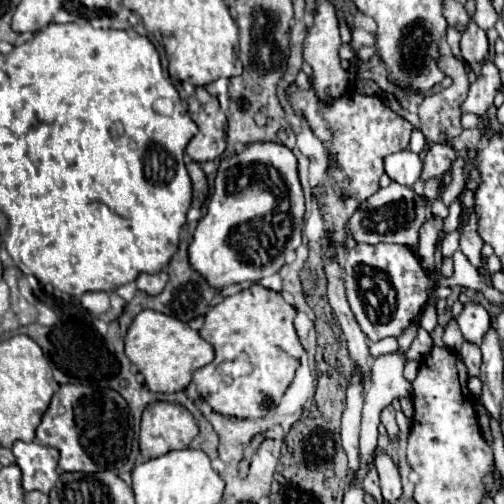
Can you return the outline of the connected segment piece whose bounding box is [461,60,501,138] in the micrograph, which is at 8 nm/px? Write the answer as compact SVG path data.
M487 60L487 64L483 64L481 68L481 78L477 78L475 84L471 84L469 94L465 98L465 102L461 104L461 112L463 114L475 114L479 118L477 128L481 130L481 136L487 136L487 110L493 104L493 98L501 86L499 80L499 70L493 66L491 60Z

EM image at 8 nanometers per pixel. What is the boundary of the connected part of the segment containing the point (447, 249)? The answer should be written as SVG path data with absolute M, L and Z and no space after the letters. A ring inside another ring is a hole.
M452 231L441 242L441 253L443 257L452 257L459 249L460 232Z

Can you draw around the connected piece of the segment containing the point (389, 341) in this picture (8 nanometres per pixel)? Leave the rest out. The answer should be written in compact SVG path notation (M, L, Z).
M391 336L391 338L383 338L379 342L371 342L369 350L371 350L371 356L381 356L381 354L387 354L387 352L393 352L397 348L397 338Z

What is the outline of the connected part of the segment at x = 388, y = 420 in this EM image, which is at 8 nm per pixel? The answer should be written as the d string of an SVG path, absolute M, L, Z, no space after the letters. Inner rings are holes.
M387 406L383 412L381 412L381 422L385 424L387 432L391 438L395 438L399 434L399 428L397 428L397 422L395 422L395 410L393 406Z

